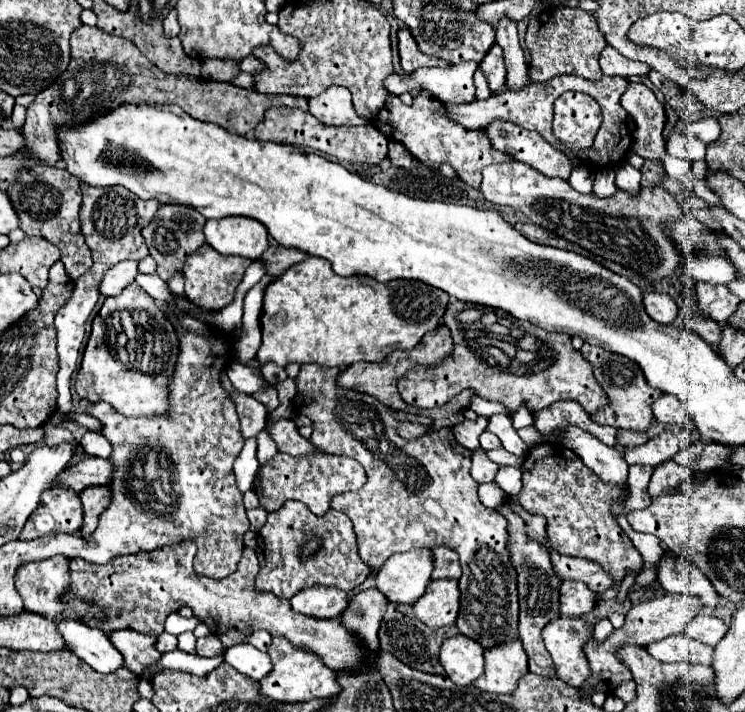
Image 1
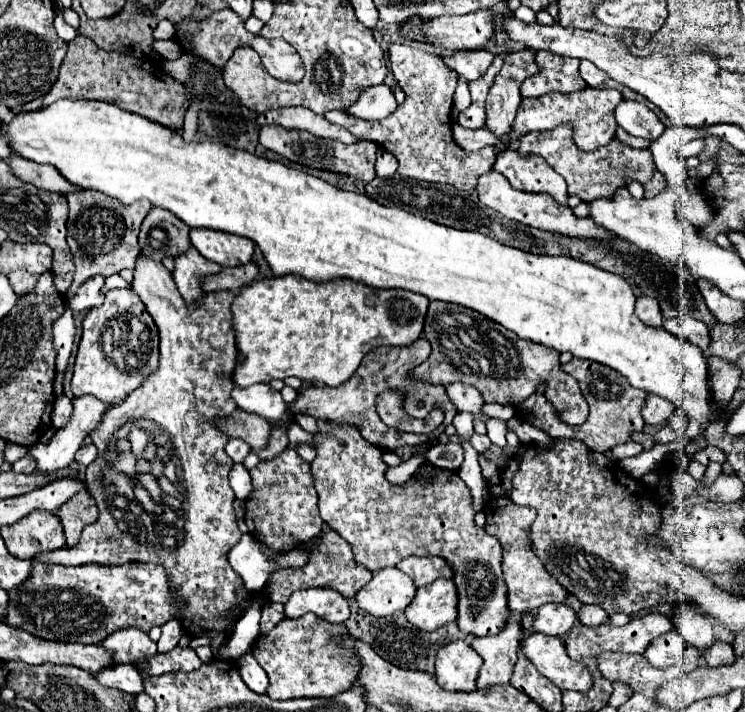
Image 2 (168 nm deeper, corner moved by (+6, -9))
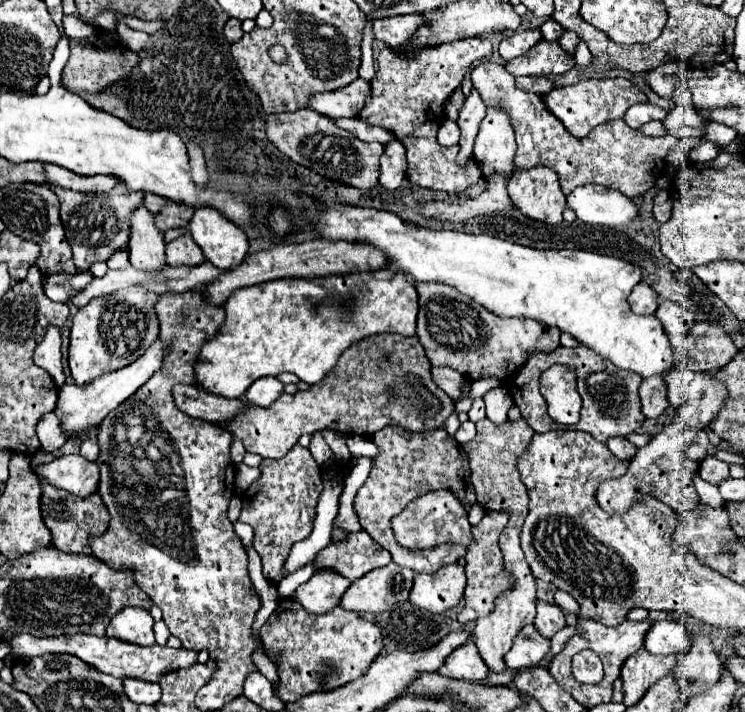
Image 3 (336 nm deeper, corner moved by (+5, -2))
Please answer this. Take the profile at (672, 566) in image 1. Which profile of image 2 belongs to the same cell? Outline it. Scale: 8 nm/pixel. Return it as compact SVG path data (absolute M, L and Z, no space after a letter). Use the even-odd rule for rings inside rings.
M678 604L678 618L674 624L678 632L684 636L684 640L698 648L700 656L704 656L704 650L708 650L708 646L712 646L714 634L710 618L696 610L696 606Z

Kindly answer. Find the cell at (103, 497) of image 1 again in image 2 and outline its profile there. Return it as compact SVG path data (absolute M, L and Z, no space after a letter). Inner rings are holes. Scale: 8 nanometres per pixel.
M84 488L84 490L80 490L80 494L74 494L68 502L64 502L64 506L60 506L60 510L56 510L56 514L64 526L66 546L72 548L78 544L78 538L80 538L80 532L84 530L84 526L96 522L98 508L96 508L92 494Z

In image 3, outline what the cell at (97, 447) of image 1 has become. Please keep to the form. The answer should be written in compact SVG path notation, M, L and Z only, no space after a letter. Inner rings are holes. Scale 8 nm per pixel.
M89 437L81 443L81 455L89 461L95 461L97 455L99 455L99 447L97 447L97 439L95 437Z

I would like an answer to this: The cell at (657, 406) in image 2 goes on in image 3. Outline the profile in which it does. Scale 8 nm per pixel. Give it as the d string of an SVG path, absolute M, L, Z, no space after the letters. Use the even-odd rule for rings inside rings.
M659 375L643 379L643 383L639 387L639 397L641 397L645 417L659 417L669 407L667 383Z

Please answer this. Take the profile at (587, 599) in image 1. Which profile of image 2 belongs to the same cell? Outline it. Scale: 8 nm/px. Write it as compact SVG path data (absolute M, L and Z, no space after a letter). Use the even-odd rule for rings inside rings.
M544 604L536 612L534 630L546 636L564 636L572 630L576 622L576 612L566 604Z

